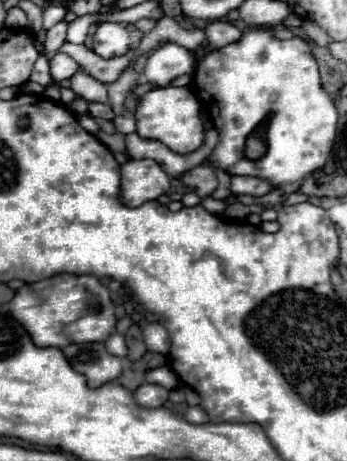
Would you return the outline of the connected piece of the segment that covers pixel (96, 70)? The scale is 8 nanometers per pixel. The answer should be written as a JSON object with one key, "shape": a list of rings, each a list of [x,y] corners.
{"shape":[[[63,43],[63,47],[59,51],[71,55],[81,65],[81,69],[87,75],[91,75],[93,79],[97,79],[99,83],[113,83],[121,75],[121,71],[129,65],[129,55],[121,55],[121,57],[113,57],[113,59],[103,59],[103,57],[95,55],[85,45]]]}

